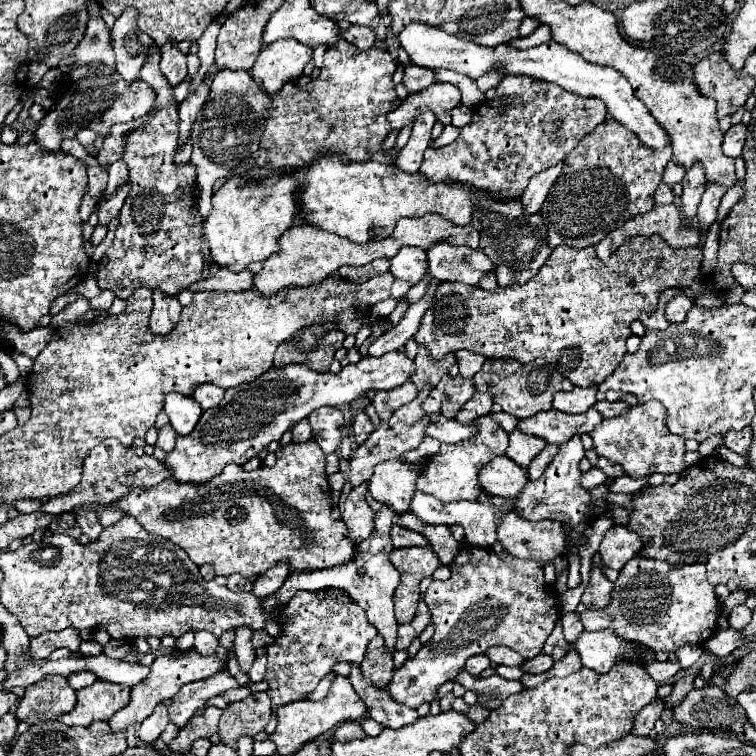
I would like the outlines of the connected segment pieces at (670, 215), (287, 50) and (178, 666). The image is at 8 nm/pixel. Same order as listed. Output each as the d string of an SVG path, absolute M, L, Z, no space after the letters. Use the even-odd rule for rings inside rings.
M654 205L648 213L628 221L624 229L616 229L616 233L608 233L608 237L604 237L596 245L598 259L606 261L612 253L618 251L618 247L624 241L636 235L642 235L642 237L660 235L672 249L696 247L702 237L698 227L688 227L688 223L684 221L684 215L676 205Z
M280 39L272 47L262 49L260 57L250 69L250 75L260 89L272 95L284 83L302 75L302 69L312 59L312 51L312 47L296 39Z
M196 649L188 651L188 653L180 655L180 657L174 657L174 655L158 657L152 663L152 667L150 667L150 675L144 681L140 681L138 685L132 687L132 699L130 699L130 703L124 709L120 709L118 713L112 715L112 719L108 721L110 727L114 731L126 731L128 725L140 725L146 717L152 715L152 711L154 711L154 707L158 703L162 703L166 699L172 699L182 685L186 685L190 681L200 681L200 679L208 679L208 677L216 675L218 671L222 671L226 667L228 659L230 659L228 655L220 657L218 653L214 653L214 655L200 655Z

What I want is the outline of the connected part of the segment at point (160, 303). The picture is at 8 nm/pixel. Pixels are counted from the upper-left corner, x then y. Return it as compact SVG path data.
M154 293L150 331L154 335L168 335L180 319L180 311L182 311L182 307L176 301L176 297L164 297L162 293Z

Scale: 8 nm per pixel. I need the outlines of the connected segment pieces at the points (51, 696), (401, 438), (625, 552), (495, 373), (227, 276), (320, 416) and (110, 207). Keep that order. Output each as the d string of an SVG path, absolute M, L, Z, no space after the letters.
M48 675L46 679L26 687L24 697L18 703L16 715L24 723L38 723L58 719L70 713L76 705L76 691L68 685L68 679L60 675Z
M430 383L424 385L424 389L418 391L418 395L414 397L414 401L410 401L410 403L404 405L404 407L400 407L400 409L394 413L394 417L392 417L390 421L380 423L380 427L368 437L368 441L352 451L350 463L348 463L348 467L350 467L348 477L350 477L350 485L352 485L352 487L358 487L360 483L368 483L368 479L372 477L372 469L374 469L378 463L388 461L388 459L398 459L398 457L404 455L406 451L412 451L412 449L416 449L416 447L420 445L420 441L424 439L424 429L426 429L426 425L430 423L430 417L428 417L428 415L424 413L424 409L422 409L422 403L424 403L424 399L430 395L430 391L432 391L432 385L430 385Z
M614 525L604 533L604 539L600 543L598 553L602 557L602 563L610 569L622 571L622 567L644 547L644 541L636 531L624 525Z
M486 359L486 363L482 365L482 369L474 375L474 385L476 385L478 391L492 393L494 401L506 413L510 413L510 415L514 415L518 419L526 419L526 417L532 417L532 415L536 415L540 411L552 409L552 395L556 391L570 391L570 389L574 389L574 385L566 377L562 377L546 359L536 359L532 363L526 363L526 365L522 365L522 363L514 361L514 359Z
M218 269L214 277L208 277L206 281L192 283L190 291L244 291L254 287L254 273L244 269L240 273L232 273L230 269Z
M320 407L310 415L312 437L318 441L320 449L328 455L332 453L340 441L344 431L344 413L336 407Z
M126 181L124 185L120 185L120 189L112 197L106 197L100 201L98 205L98 223L100 225L108 225L120 213L122 203L128 197L128 193L130 193L130 183Z

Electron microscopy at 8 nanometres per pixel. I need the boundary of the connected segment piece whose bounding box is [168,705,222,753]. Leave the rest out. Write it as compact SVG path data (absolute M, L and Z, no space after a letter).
M206 705L200 715L194 715L188 721L188 725L184 725L180 729L178 737L168 743L168 749L176 751L176 753L190 753L192 741L196 741L200 737L212 737L218 731L220 717L222 717L222 709L218 709L214 705Z

